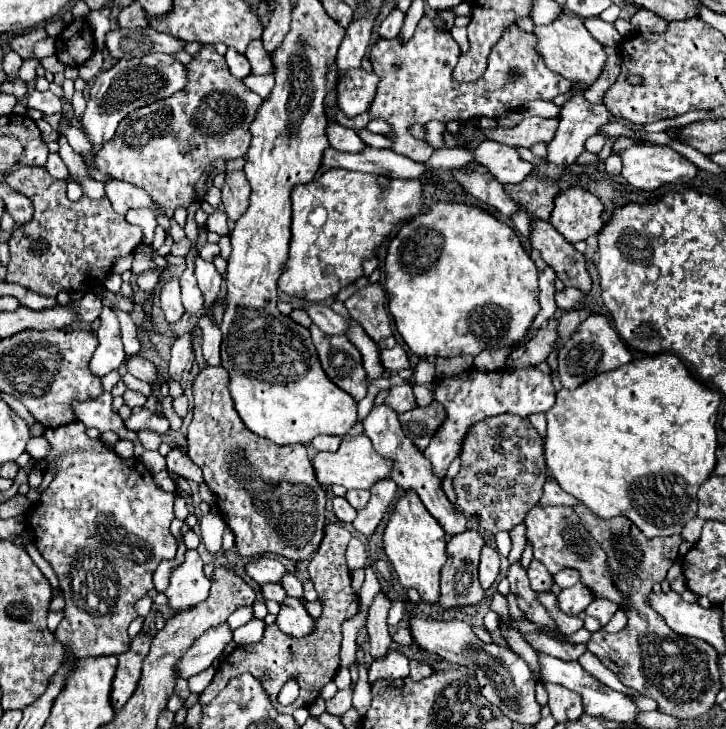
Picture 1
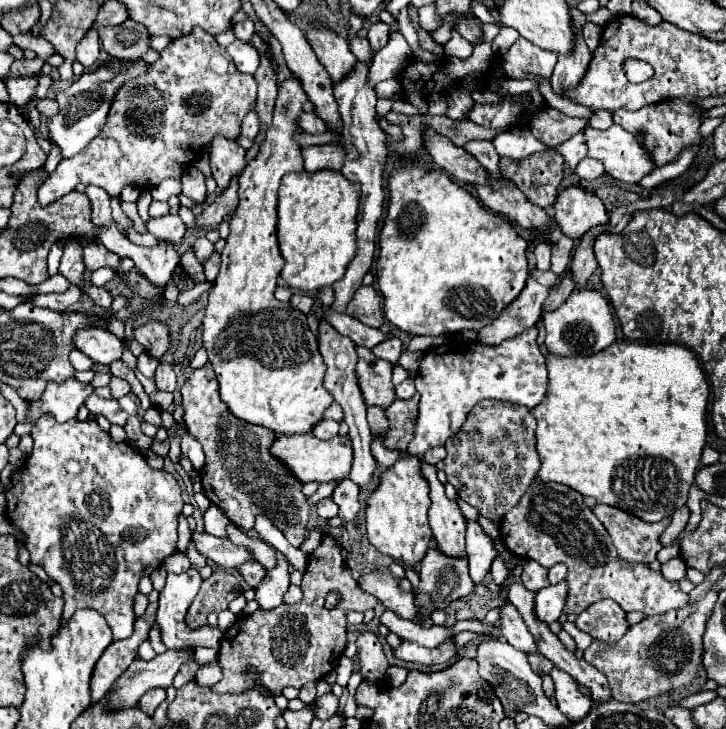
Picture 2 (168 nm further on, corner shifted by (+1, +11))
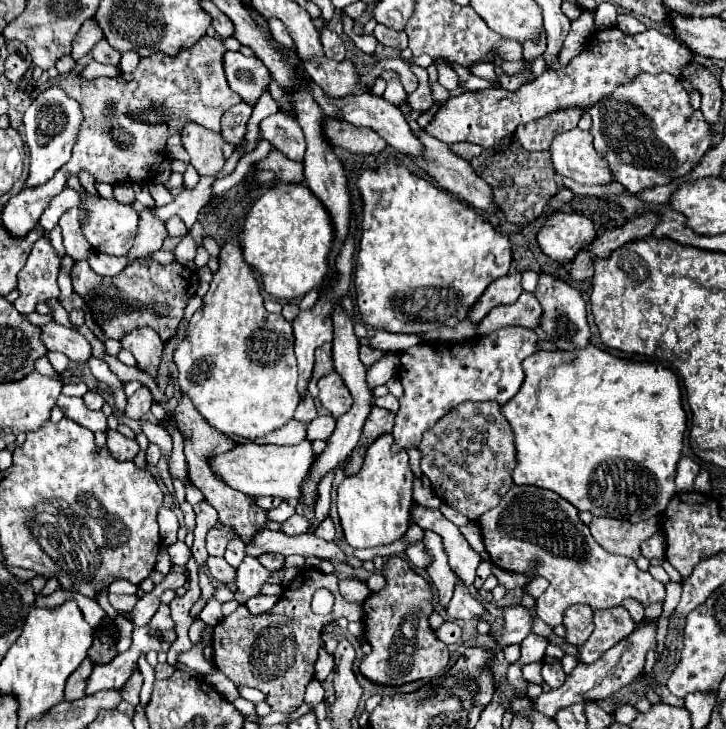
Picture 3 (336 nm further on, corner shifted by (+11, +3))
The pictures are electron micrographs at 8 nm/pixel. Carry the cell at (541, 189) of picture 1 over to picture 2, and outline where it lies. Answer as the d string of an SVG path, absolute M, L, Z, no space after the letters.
M549 148L521 160L503 156L499 158L499 170L527 196L531 204L549 208L557 198L565 162L557 150Z

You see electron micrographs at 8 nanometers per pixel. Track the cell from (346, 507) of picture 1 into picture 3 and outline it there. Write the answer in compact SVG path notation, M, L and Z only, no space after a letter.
M295 514L291 516L289 520L283 522L281 526L281 532L289 534L289 536L295 536L295 534L303 534L303 532L309 532L313 528L313 520L301 516L301 514Z

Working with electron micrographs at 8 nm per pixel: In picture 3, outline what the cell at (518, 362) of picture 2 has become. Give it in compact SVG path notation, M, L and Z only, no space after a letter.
M509 326L493 332L493 336L487 338L471 338L465 342L445 342L445 344L419 344L401 354L401 366L397 370L397 376L405 388L405 394L399 400L399 412L395 416L395 426L393 426L393 450L409 450L411 446L419 446L423 440L423 434L431 430L437 420L441 420L447 412L457 408L465 400L493 400L499 402L501 406L507 404L523 386L525 382L525 372L521 368L521 362L537 352L537 336L529 328L521 326Z

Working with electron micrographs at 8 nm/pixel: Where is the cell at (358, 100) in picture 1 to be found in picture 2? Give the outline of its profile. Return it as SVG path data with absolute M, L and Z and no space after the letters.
M307 30L305 36L333 82L341 80L355 66L357 60L349 50L347 38L341 38L333 30Z

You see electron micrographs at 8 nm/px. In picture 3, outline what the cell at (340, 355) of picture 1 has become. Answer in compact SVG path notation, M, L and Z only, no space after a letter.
M323 344L315 350L315 368L313 376L327 376L331 374L333 368L333 344Z

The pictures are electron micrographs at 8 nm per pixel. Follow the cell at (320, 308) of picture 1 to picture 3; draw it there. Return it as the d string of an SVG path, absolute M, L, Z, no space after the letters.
M377 330L373 338L361 338L359 344L369 344L381 352L403 352L405 348L411 348L419 344L421 336L405 336L405 334L389 334L385 330Z

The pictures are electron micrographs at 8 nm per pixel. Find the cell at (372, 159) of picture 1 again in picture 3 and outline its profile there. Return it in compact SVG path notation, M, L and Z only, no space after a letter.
M273 150L265 160L257 162L255 168L273 170L277 174L277 178L283 180L283 182L303 182L305 180L303 162L295 162L287 156L283 156L281 152L277 152L277 150Z

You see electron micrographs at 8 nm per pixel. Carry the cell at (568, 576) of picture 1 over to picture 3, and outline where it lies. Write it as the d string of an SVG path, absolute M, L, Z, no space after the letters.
M533 578L531 584L527 586L527 590L529 590L529 594L531 594L533 598L539 598L539 596L547 590L547 586L549 586L549 582L547 582L545 578Z

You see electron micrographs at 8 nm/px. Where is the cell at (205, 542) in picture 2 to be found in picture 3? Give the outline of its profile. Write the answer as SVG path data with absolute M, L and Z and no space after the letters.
M185 542L171 544L169 546L169 554L171 554L171 560L173 560L175 566L185 566L193 558L193 552L191 552L191 548Z

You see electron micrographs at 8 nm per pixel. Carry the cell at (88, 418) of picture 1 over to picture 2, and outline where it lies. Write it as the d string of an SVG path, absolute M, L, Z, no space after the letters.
M75 378L65 380L63 384L47 384L39 400L27 400L25 422L35 422L41 414L51 414L57 422L67 422L75 418L79 406L93 392L89 384L77 382Z

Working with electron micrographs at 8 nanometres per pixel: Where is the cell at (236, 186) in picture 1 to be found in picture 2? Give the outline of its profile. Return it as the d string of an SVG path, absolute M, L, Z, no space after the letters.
M215 136L209 144L209 162L211 162L211 174L219 186L219 190L229 186L229 180L243 170L245 150L225 136Z

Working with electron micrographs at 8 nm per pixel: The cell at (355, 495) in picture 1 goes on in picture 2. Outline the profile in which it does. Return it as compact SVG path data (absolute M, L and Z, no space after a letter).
M345 478L335 488L333 500L335 504L339 504L339 518L343 520L343 524L349 524L359 512L359 486L353 480Z

